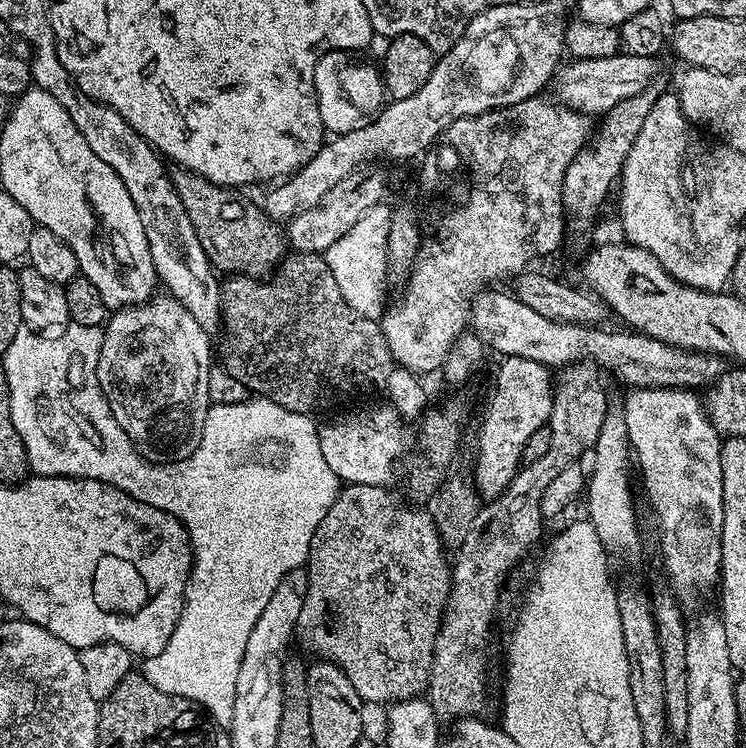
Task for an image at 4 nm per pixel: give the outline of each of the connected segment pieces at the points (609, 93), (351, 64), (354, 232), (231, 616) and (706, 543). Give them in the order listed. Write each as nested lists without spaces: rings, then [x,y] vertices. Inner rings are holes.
[[[617,54],[610,58],[569,59],[561,63],[552,80],[555,99],[590,118],[605,115],[618,102],[644,91],[655,80],[657,61],[651,56]]]
[[[327,52],[314,70],[314,90],[320,101],[320,117],[325,133],[332,136],[350,134],[350,130],[370,126],[386,103],[381,69],[358,57],[347,52]]]
[[[381,202],[371,206],[338,242],[322,253],[324,261],[330,266],[330,274],[340,280],[342,298],[348,300],[350,310],[358,310],[362,318],[374,321],[379,321],[386,311],[384,294],[388,276],[384,271],[390,268],[388,243],[393,213],[393,209],[386,205]]]
[[[69,323],[63,331],[53,335],[56,336],[53,340],[47,340],[44,336],[47,335],[37,334],[27,326],[22,327],[18,330],[18,334],[14,334],[14,342],[10,342],[8,349],[2,353],[2,360],[4,360],[2,371],[6,374],[8,386],[8,405],[16,404],[16,412],[20,412],[18,434],[26,446],[29,469],[42,476],[72,476],[75,480],[106,482],[126,494],[130,494],[130,498],[138,498],[138,502],[146,502],[158,510],[170,513],[174,518],[183,522],[184,528],[192,540],[192,574],[188,577],[188,585],[184,591],[184,609],[176,623],[174,634],[170,634],[170,642],[166,642],[166,650],[162,650],[162,654],[157,656],[147,657],[143,661],[142,674],[151,684],[158,686],[158,690],[186,698],[192,701],[193,705],[199,707],[201,704],[209,712],[207,715],[217,725],[228,726],[232,723],[238,670],[242,665],[250,632],[254,629],[258,618],[261,617],[262,610],[266,610],[270,596],[279,589],[279,584],[283,579],[307,565],[314,530],[318,530],[318,522],[322,522],[322,518],[326,518],[326,510],[330,510],[330,506],[336,501],[336,496],[342,487],[342,481],[334,474],[334,470],[330,470],[330,466],[326,466],[326,458],[322,458],[317,421],[313,417],[303,416],[294,410],[286,410],[285,407],[278,406],[272,400],[263,398],[248,398],[239,404],[213,403],[209,407],[208,417],[204,423],[204,436],[200,439],[200,448],[194,450],[194,454],[190,454],[190,458],[185,460],[179,460],[173,464],[154,464],[145,456],[141,456],[136,445],[132,443],[132,439],[126,434],[126,430],[122,430],[122,426],[118,426],[118,422],[100,389],[96,371],[98,370],[98,354],[102,350],[102,342],[104,341],[103,331],[100,328],[87,328]]]
[[[632,388],[624,400],[622,415],[628,430],[628,443],[634,449],[634,460],[640,463],[640,472],[644,478],[644,488],[648,491],[648,500],[656,511],[656,520],[660,523],[660,552],[664,555],[663,575],[667,576],[673,592],[684,596],[696,596],[707,588],[715,589],[720,583],[720,563],[722,562],[722,522],[724,521],[724,495],[722,494],[722,462],[720,446],[722,437],[712,424],[711,415],[705,405],[695,396],[695,391],[687,388]]]

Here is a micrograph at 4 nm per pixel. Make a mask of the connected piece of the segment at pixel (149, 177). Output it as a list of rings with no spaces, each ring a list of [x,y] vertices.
[[[74,88],[67,92],[67,99],[61,100],[62,106],[74,118],[74,126],[78,126],[78,134],[86,138],[90,150],[110,166],[122,178],[122,186],[130,190],[130,198],[134,198],[134,206],[138,210],[138,218],[142,218],[142,230],[146,234],[146,242],[150,246],[150,258],[154,262],[156,279],[161,285],[164,284],[169,295],[175,297],[190,314],[194,314],[194,320],[198,326],[202,326],[209,334],[215,333],[222,324],[222,284],[214,275],[212,263],[206,258],[206,250],[202,250],[202,242],[198,242],[198,234],[194,234],[194,222],[190,222],[190,214],[186,214],[186,206],[182,206],[182,198],[178,198],[178,190],[174,190],[172,178],[165,161],[159,152],[148,143],[147,140],[138,135],[135,130],[118,114],[113,108],[108,108],[104,104],[98,104],[95,100],[77,98],[78,92]]]

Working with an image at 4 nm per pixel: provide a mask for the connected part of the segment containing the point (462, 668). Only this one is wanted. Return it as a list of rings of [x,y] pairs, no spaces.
[[[591,360],[566,364],[554,376],[554,395],[552,409],[547,426],[550,430],[550,450],[542,458],[525,463],[512,480],[512,485],[497,498],[485,503],[466,534],[466,542],[455,549],[452,565],[452,593],[444,611],[444,621],[440,624],[440,633],[434,648],[434,662],[426,689],[426,699],[436,711],[437,717],[456,716],[455,718],[476,718],[488,704],[488,647],[492,644],[492,623],[496,620],[496,607],[500,604],[500,591],[512,572],[512,567],[536,544],[546,524],[542,514],[542,494],[550,482],[561,479],[564,471],[583,454],[595,449],[602,422],[610,412],[608,398],[604,394],[604,384],[600,381],[601,369]]]

